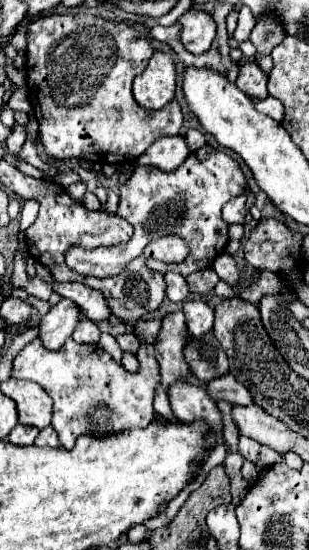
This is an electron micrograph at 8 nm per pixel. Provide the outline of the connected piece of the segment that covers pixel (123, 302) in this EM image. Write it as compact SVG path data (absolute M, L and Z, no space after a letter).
M140 255L138 259L134 259L122 273L118 273L116 277L108 277L108 279L90 279L90 277L84 277L84 285L90 285L98 291L104 293L106 297L106 303L110 307L110 313L118 319L122 319L124 323L138 323L148 311L148 299L152 303L154 309L160 307L160 303L164 301L164 291L166 291L166 283L150 283L150 269L144 265L146 257Z

